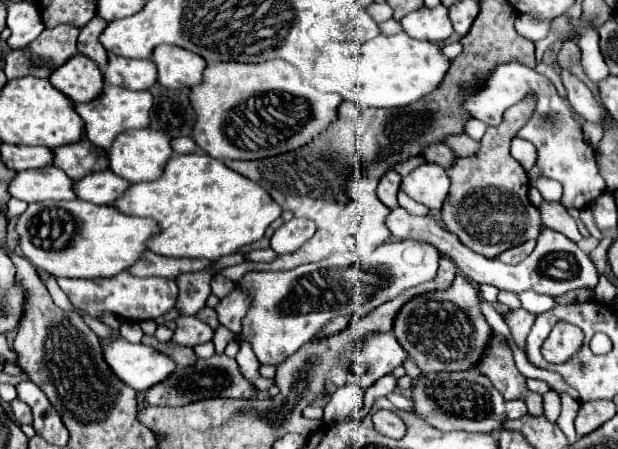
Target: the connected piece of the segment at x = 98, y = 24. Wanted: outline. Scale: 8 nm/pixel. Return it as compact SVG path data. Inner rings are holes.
M94 16L84 28L80 28L80 36L78 36L78 52L88 56L90 60L94 60L100 70L104 70L104 66L108 62L108 52L98 42L98 36L104 30L104 26L106 26L106 20Z

